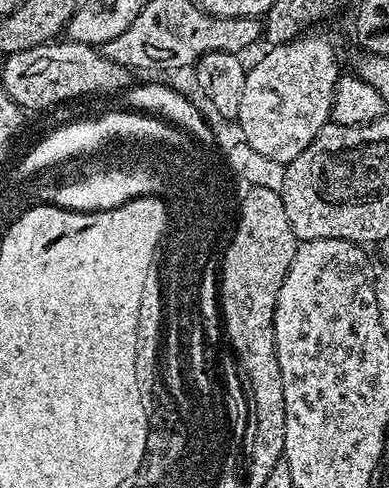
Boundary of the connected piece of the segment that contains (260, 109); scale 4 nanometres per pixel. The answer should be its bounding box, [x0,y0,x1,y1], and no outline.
[235,35,343,163]

